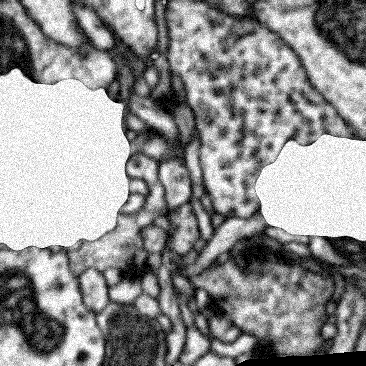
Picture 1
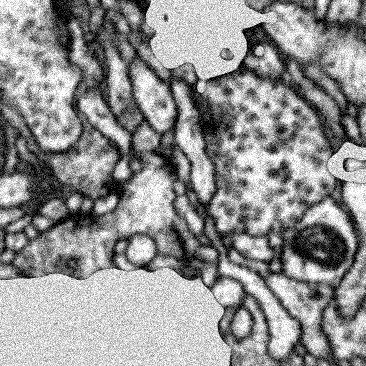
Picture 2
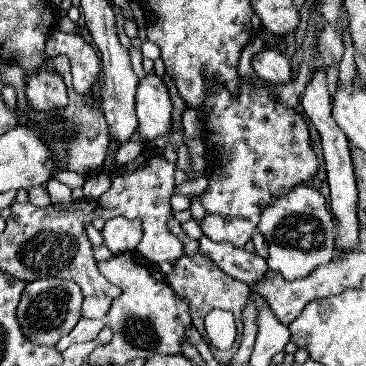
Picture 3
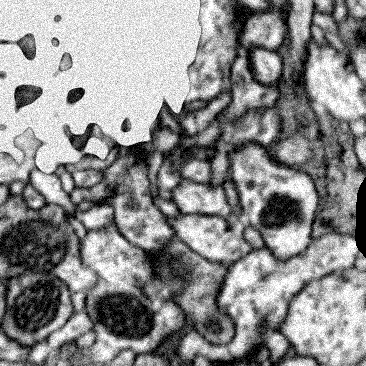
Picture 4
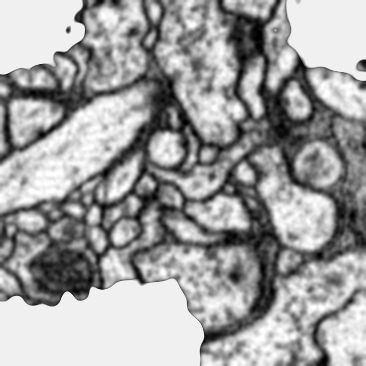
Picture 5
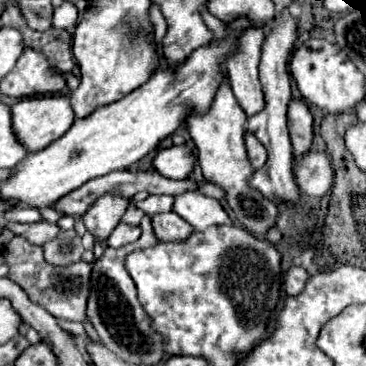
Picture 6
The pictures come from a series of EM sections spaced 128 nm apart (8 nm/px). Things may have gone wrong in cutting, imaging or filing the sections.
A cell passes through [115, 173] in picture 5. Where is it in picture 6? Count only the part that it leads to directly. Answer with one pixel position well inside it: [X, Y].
[101, 219]

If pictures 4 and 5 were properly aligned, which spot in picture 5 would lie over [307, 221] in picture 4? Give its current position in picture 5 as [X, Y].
[333, 238]

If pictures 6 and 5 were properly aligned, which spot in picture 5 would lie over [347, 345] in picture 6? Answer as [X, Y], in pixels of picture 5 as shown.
[351, 336]

